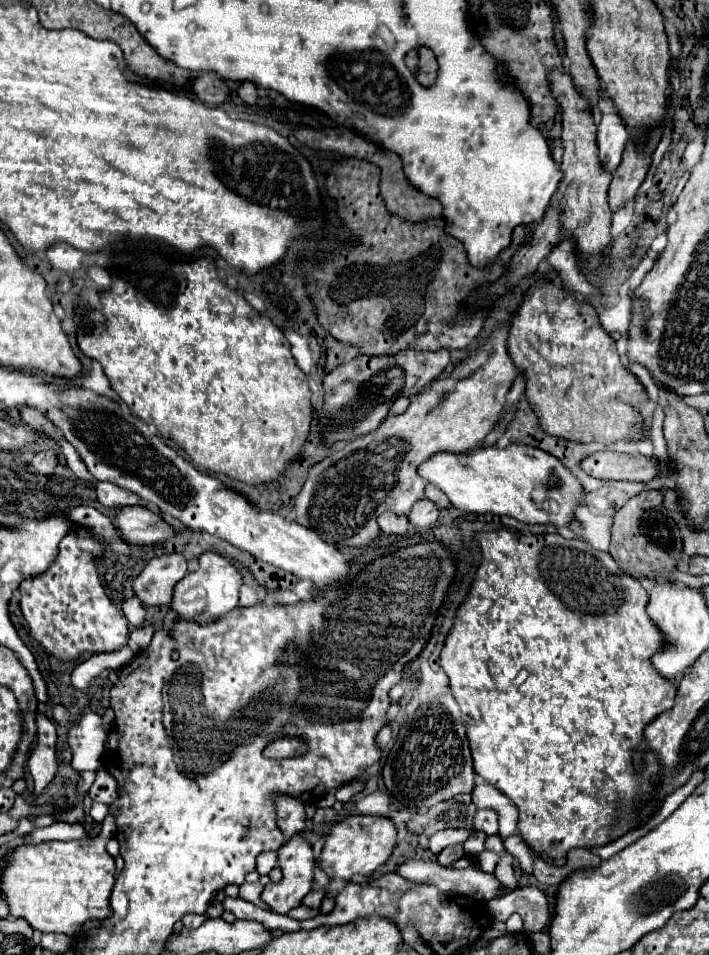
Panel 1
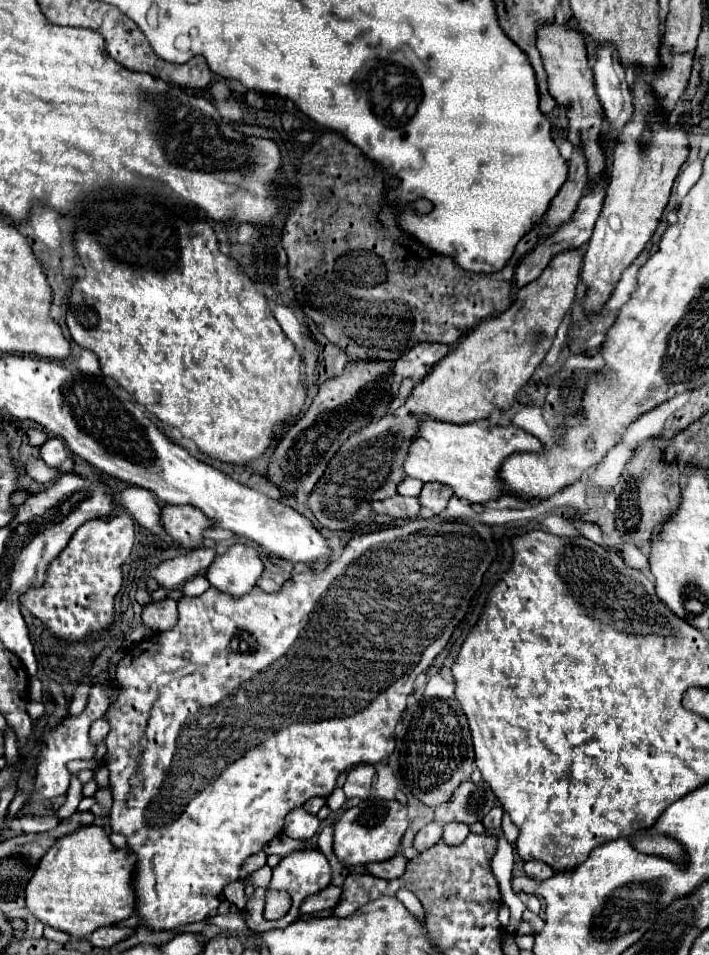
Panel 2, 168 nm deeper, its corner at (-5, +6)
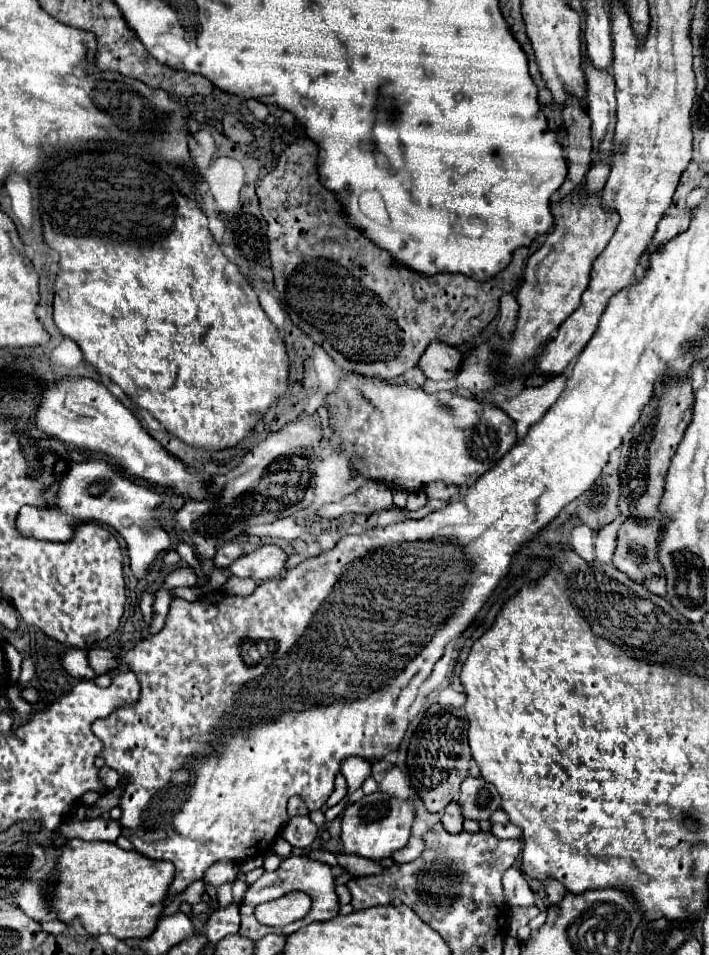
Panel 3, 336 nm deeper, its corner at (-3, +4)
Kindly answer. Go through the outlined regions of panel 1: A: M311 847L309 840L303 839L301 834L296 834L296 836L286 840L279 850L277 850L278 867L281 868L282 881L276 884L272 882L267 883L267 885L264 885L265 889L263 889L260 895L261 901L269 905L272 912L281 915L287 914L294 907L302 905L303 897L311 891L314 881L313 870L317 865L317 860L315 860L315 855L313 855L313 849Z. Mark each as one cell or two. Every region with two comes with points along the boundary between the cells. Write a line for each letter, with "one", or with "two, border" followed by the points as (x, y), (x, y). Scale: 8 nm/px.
A: one

